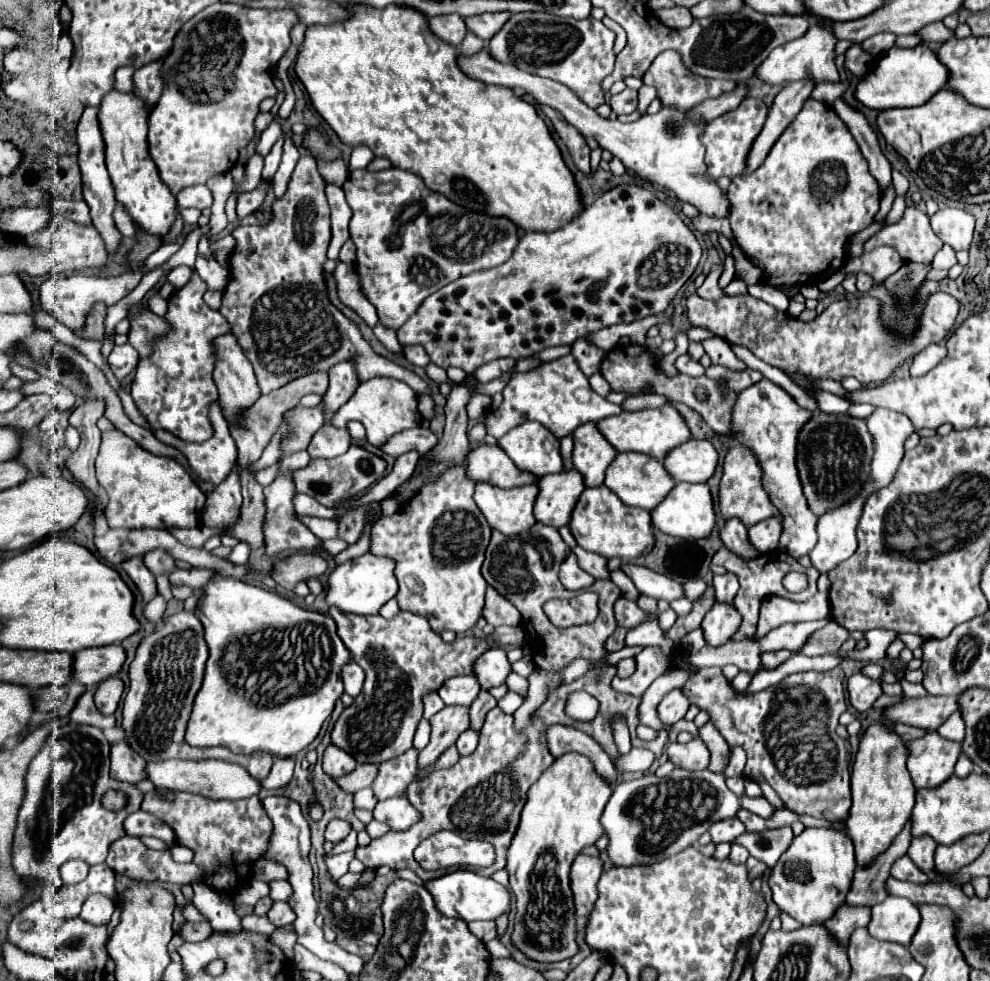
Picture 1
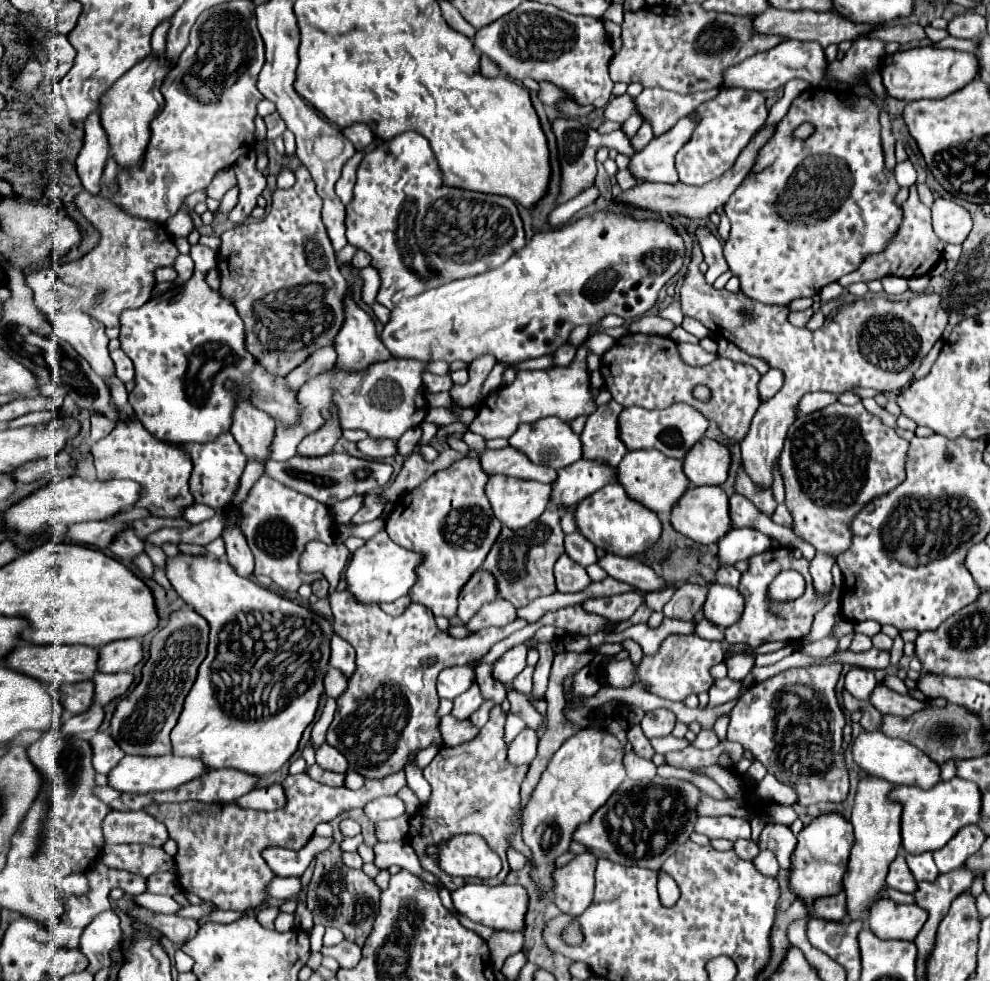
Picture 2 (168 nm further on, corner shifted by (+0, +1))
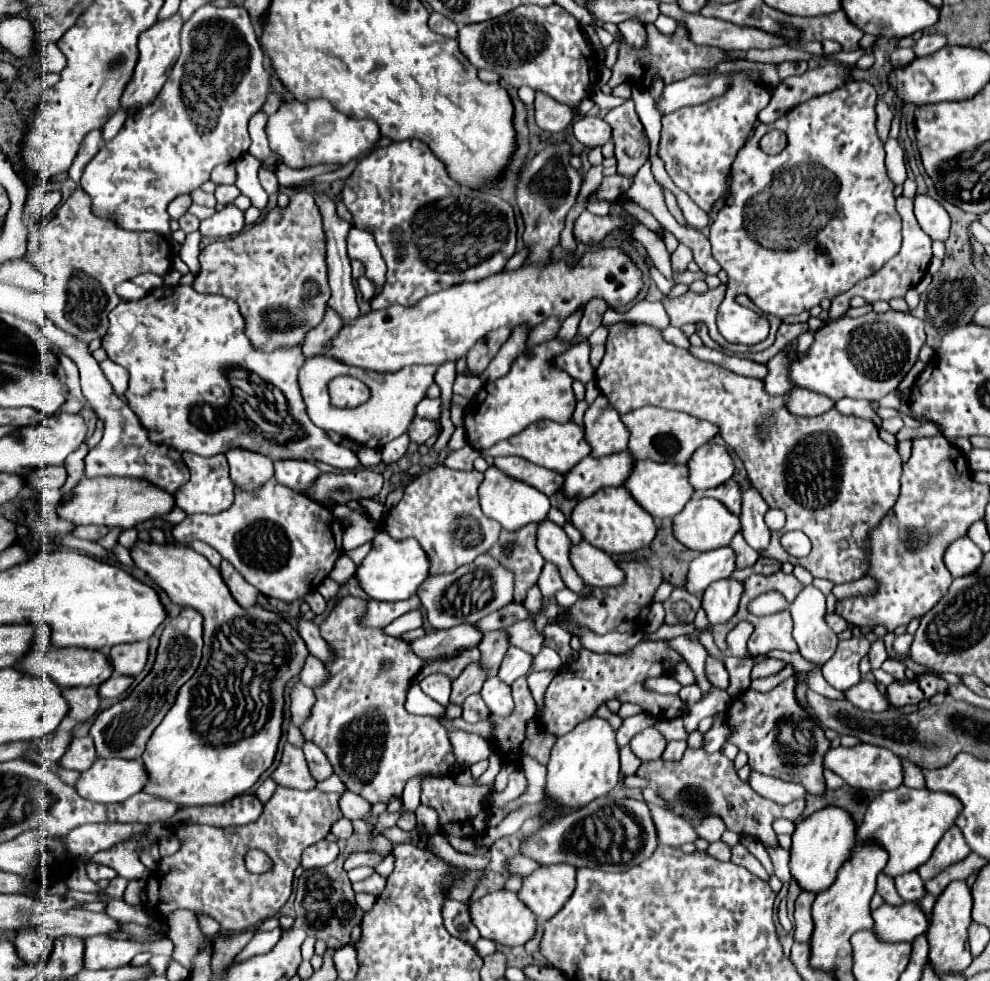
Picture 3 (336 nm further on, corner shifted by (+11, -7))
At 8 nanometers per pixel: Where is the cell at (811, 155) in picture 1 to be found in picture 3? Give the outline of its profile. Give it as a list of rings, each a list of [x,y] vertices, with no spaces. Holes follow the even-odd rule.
[[[847,79],[837,91],[797,105],[771,125],[759,125],[739,149],[731,167],[731,195],[711,223],[709,233],[713,257],[729,277],[727,293],[717,313],[719,333],[729,343],[761,343],[769,333],[765,315],[783,319],[809,311],[821,299],[833,299],[857,281],[873,275],[897,255],[901,247],[901,217],[895,209],[895,185],[885,169],[883,143],[875,129],[875,103],[877,91],[871,83]],[[771,129],[781,129],[787,135],[787,147],[779,155],[765,155],[759,147],[759,139]],[[739,293],[745,293],[765,315],[735,303]]]

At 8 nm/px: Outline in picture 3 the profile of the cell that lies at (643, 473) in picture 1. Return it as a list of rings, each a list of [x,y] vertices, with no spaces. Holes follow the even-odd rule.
[[[637,461],[631,477],[625,487],[643,505],[655,519],[675,517],[683,511],[687,501],[695,495],[695,489],[689,485],[689,467],[683,463],[655,463],[655,461]]]

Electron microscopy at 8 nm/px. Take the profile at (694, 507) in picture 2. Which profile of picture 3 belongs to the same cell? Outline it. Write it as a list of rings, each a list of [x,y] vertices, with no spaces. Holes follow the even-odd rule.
[[[693,497],[687,503],[685,511],[681,511],[681,515],[673,517],[673,533],[675,533],[677,541],[681,541],[687,549],[693,549],[693,551],[711,551],[711,549],[725,547],[725,545],[729,545],[733,535],[739,531],[741,531],[739,517],[729,513],[727,507],[717,499]]]

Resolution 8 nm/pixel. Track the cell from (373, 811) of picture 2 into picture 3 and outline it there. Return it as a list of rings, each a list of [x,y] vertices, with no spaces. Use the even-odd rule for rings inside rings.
[[[343,791],[343,795],[339,797],[339,807],[343,817],[347,819],[361,819],[365,813],[371,811],[371,805],[365,803],[365,799],[361,799],[361,795],[353,795],[351,791]]]

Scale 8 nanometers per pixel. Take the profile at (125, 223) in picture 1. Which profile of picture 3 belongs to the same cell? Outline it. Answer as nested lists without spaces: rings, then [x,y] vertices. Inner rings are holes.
[[[117,111],[107,123],[105,123],[105,127],[103,127],[103,139],[105,141],[109,141],[109,139],[113,139],[117,133],[119,133],[119,129],[123,127],[123,123],[125,123],[125,119],[129,117],[129,111]]]

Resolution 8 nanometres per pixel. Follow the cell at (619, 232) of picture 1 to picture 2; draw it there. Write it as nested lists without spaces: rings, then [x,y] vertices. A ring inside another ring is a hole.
[[[596,211],[592,215],[586,215],[574,223],[566,223],[558,229],[552,231],[542,231],[536,233],[516,255],[512,255],[512,259],[498,269],[486,271],[484,275],[474,275],[472,279],[458,279],[440,287],[434,287],[432,291],[424,291],[424,295],[416,295],[412,299],[404,299],[400,301],[392,313],[390,313],[390,321],[382,331],[382,343],[388,347],[388,351],[400,359],[420,359],[420,361],[464,361],[466,365],[470,365],[474,359],[478,359],[480,355],[494,355],[498,363],[520,363],[526,359],[534,359],[534,357],[542,357],[542,355],[552,355],[560,345],[566,343],[568,335],[572,333],[574,327],[580,325],[594,325],[598,319],[606,317],[606,315],[618,315],[624,321],[634,321],[636,317],[642,317],[644,313],[648,313],[658,299],[658,291],[682,269],[682,265],[686,263],[688,253],[686,253],[686,245],[684,239],[678,235],[678,231],[660,219],[644,219],[644,221],[636,221],[634,217],[626,215],[626,213],[616,213],[616,211]]]

